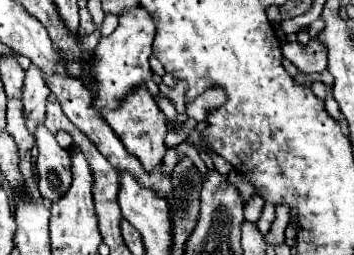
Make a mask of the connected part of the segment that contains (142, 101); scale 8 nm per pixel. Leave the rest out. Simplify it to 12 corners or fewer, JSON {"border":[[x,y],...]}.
{"border":[[139,85],[101,115],[147,171],[161,165],[169,127]]}

